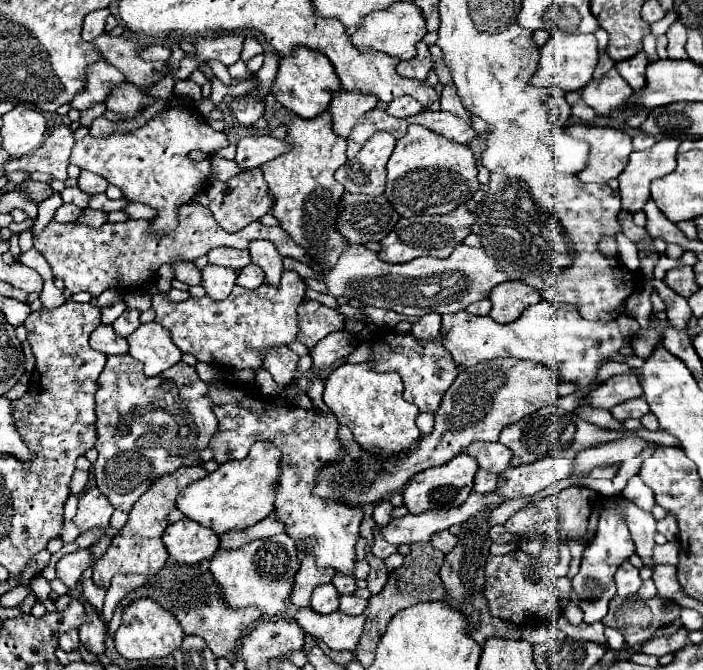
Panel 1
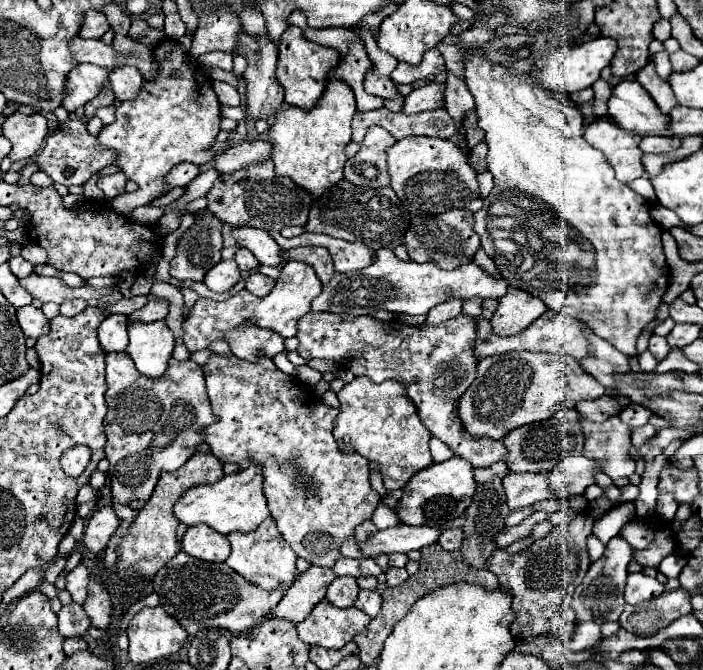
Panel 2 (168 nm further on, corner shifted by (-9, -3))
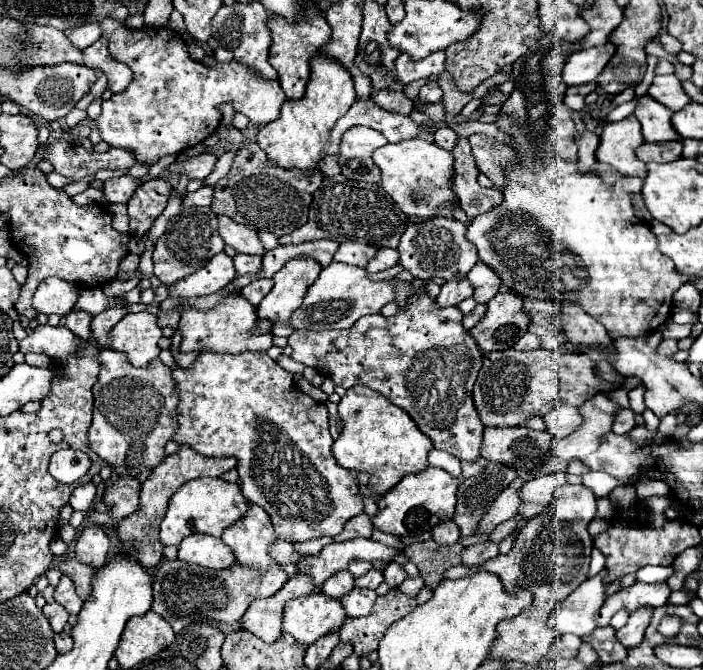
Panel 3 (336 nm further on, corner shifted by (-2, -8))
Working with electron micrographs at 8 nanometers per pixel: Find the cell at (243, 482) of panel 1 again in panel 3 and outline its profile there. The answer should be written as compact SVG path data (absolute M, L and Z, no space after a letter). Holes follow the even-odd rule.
M199 478L185 482L171 498L169 510L161 524L161 542L163 546L179 546L183 538L191 534L211 534L221 536L223 530L237 522L247 512L247 500L239 494L237 484L223 482L221 478Z

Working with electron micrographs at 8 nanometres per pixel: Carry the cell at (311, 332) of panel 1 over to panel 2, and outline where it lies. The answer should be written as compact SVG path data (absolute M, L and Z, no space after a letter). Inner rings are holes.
M308 311L298 321L298 353L306 361L324 357L350 369L354 375L366 375L374 383L396 379L406 385L408 397L414 401L420 421L432 435L444 439L444 443L468 459L474 467L488 467L506 459L506 447L502 441L472 439L468 437L458 419L458 399L470 387L476 377L474 341L476 323L466 315L444 321L438 327L426 325L402 325L398 321L376 321L372 317L336 315L324 311Z

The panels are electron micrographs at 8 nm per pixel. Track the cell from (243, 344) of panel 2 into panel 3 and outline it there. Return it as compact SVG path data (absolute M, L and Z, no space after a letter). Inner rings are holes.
M239 290L229 292L217 306L211 310L197 310L197 308L183 308L181 320L179 320L179 332L183 336L181 352L193 352L193 350L213 350L213 352L245 352L245 350L269 350L273 346L273 336L251 336L251 328L257 320L255 308L241 296Z

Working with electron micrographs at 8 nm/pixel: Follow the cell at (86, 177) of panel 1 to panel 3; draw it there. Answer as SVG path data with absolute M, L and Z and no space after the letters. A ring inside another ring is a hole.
M121 176L121 178L111 178L105 182L105 196L109 200L109 204L117 204L117 202L129 202L129 198L133 196L133 192L141 186L139 178L133 176Z

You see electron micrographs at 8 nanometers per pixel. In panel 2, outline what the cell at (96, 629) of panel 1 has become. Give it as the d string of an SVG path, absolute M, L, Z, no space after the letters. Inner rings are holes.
M90 579L88 597L82 607L88 613L88 617L96 629L108 629L110 619L112 619L112 601L110 601L110 595L108 595L102 579Z

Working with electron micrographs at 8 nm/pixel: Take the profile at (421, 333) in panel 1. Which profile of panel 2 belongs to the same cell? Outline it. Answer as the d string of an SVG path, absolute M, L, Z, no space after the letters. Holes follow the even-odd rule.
M452 299L452 301L446 301L446 303L440 303L436 305L430 313L428 313L428 319L426 319L426 325L430 327L436 327L448 319L454 319L456 315L460 315L460 309L462 309L462 303L460 299Z

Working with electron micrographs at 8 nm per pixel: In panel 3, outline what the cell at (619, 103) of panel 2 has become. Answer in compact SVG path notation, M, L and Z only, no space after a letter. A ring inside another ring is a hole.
M651 96L639 98L639 104L635 108L635 116L641 122L643 138L645 142L667 142L667 140L681 140L677 132L673 132L673 124L669 124L673 112L653 100Z

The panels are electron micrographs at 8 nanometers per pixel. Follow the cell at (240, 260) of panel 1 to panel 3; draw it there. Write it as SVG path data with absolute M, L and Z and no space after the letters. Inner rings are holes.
M237 254L235 258L237 274L257 274L261 270L263 256L249 256L249 254Z

